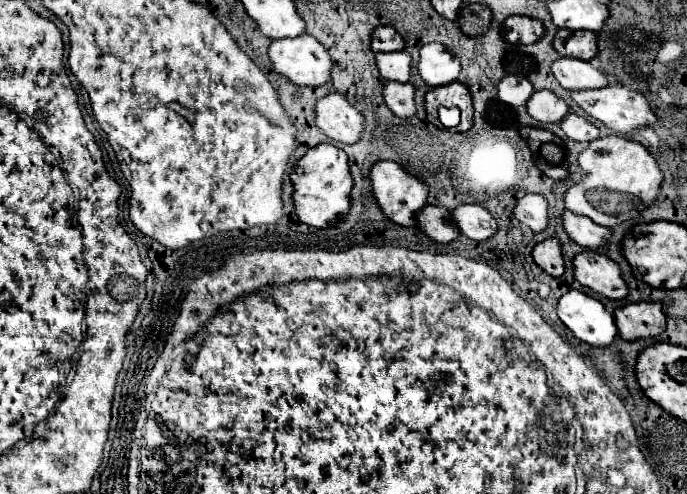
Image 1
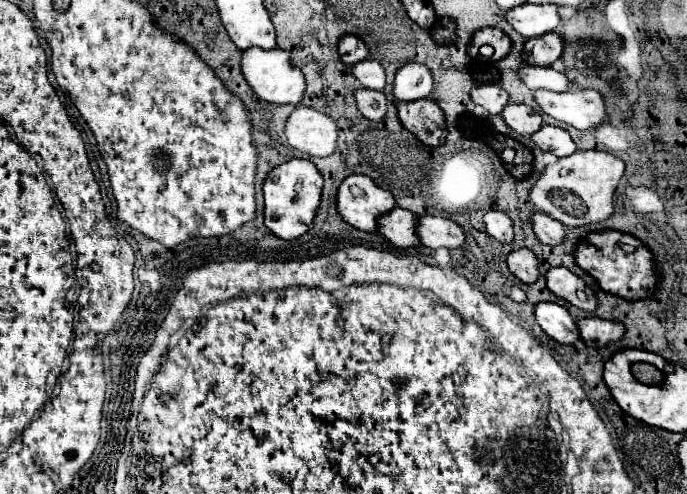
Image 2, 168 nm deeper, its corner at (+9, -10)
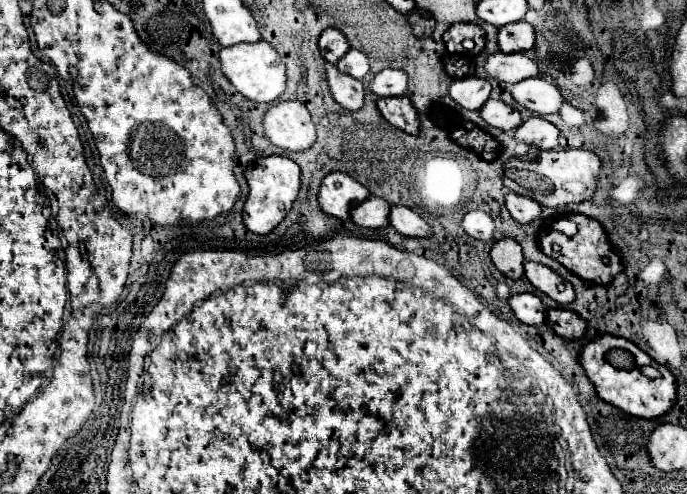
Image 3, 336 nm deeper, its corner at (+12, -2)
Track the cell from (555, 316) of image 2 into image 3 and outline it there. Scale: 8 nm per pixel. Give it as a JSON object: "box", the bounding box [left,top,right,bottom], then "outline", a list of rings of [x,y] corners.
{"box":[508,294,544,324],"outline":[[[512,294],[508,298],[510,308],[514,316],[524,324],[544,324],[544,312],[542,300],[534,294]]]}

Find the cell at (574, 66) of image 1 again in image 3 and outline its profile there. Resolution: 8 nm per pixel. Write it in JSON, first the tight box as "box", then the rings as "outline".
{"box":[486,52,538,84],"outline":[[[494,52],[486,58],[486,74],[498,82],[514,84],[526,78],[538,76],[538,64],[524,56],[524,54],[504,54],[504,52]]]}

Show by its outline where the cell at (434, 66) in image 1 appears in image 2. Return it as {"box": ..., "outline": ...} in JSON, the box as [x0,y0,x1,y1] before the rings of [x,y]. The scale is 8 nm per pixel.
{"box":[393,62,435,102],"outline":[[[407,62],[395,74],[395,88],[393,96],[401,102],[421,100],[433,92],[435,80],[431,70],[421,62]]]}

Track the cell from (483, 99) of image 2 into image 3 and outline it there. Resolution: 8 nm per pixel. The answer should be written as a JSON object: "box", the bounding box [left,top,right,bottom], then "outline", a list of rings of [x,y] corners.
{"box":[448,76,492,110],"outline":[[[468,76],[454,80],[448,88],[448,96],[466,110],[480,110],[480,106],[484,106],[484,102],[490,98],[490,90],[492,86],[488,80]]]}

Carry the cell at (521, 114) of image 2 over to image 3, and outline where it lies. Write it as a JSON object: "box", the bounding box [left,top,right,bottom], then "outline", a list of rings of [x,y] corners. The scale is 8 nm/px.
{"box":[480,98,522,130],"outline":[[[494,98],[486,100],[486,104],[480,108],[480,116],[484,122],[488,122],[490,126],[500,128],[500,130],[514,130],[522,122],[518,110],[510,108],[508,104],[504,104],[500,100],[494,100]]]}

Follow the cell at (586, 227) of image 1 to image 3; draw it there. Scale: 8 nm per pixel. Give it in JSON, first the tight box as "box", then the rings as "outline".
{"box":[504,192,542,224],"outline":[[[514,192],[506,194],[504,204],[506,204],[508,212],[512,214],[512,218],[518,220],[520,224],[534,222],[540,216],[540,210],[542,210],[536,200],[528,198],[528,196],[522,196],[522,194],[514,194]]]}

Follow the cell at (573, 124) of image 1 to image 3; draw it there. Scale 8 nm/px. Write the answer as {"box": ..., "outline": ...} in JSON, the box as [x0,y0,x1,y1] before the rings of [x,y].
{"box":[514,116,558,150],"outline":[[[532,116],[522,122],[514,132],[514,138],[518,142],[526,142],[538,150],[552,150],[558,144],[558,136],[558,128],[538,116]]]}

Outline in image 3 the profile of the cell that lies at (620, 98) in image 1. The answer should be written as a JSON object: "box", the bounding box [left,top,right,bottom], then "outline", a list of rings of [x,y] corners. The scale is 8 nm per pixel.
{"box":[510,76,564,114],"outline":[[[538,76],[516,82],[510,88],[510,94],[516,104],[528,108],[534,114],[556,114],[558,106],[564,102],[554,82],[548,82]]]}

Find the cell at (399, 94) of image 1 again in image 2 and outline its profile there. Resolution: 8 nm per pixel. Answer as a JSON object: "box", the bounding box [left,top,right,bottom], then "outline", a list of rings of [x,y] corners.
{"box":[355,88,387,122],"outline":[[[359,88],[359,90],[355,90],[355,100],[357,100],[357,106],[359,106],[361,114],[367,120],[379,122],[379,120],[385,118],[385,114],[387,114],[387,98],[385,98],[383,92]]]}

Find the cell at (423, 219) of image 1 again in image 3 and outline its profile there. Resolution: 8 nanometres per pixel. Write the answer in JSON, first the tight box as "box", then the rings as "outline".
{"box":[350,196,388,228],"outline":[[[370,196],[352,208],[350,220],[362,228],[388,226],[388,202],[378,196]]]}

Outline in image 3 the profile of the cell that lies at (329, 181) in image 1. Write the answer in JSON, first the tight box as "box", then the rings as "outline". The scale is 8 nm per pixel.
{"box":[242,156,300,234],"outline":[[[266,156],[266,158],[258,158],[256,162],[252,162],[244,170],[244,176],[246,176],[246,182],[250,188],[246,202],[244,202],[244,210],[242,210],[244,226],[246,226],[246,230],[250,230],[254,234],[268,234],[288,214],[294,198],[298,196],[300,168],[296,162],[292,162],[286,156]]]}

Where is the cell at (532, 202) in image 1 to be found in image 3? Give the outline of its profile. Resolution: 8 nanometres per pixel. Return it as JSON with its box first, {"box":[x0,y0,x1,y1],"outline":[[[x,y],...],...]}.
{"box":[462,210,494,240],"outline":[[[474,210],[474,212],[468,212],[464,214],[464,220],[462,220],[462,228],[468,236],[476,238],[476,240],[490,240],[492,234],[494,234],[494,220],[490,214],[482,212],[482,210]]]}

